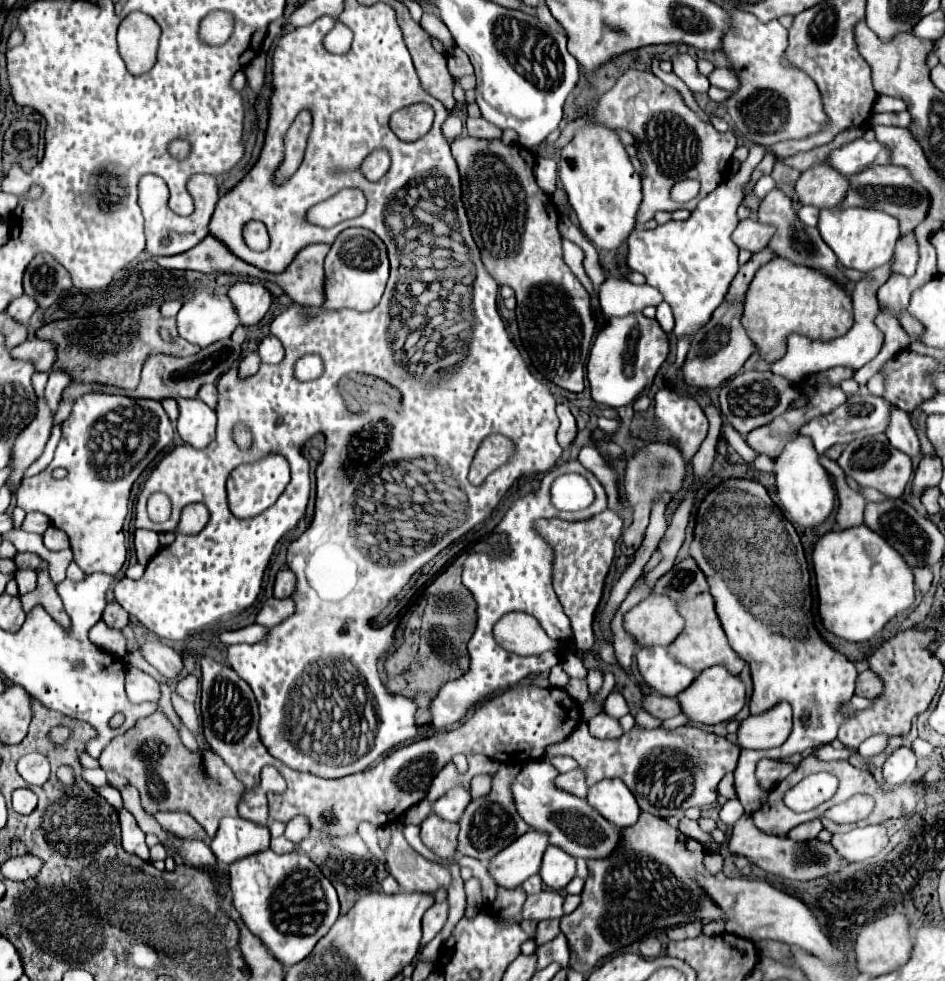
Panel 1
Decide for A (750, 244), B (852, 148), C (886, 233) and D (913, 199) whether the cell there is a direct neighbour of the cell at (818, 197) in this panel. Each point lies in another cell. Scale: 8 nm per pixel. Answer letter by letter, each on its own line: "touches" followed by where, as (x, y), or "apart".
A: apart
B: touches (835, 169)
C: touches (829, 208)
D: touches (845, 192)

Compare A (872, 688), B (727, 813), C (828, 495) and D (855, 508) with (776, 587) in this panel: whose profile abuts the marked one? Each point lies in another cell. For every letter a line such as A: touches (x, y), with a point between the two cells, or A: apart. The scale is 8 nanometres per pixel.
A: touches (854, 684)
B: touches (739, 802)
C: touches (783, 512)
D: apart

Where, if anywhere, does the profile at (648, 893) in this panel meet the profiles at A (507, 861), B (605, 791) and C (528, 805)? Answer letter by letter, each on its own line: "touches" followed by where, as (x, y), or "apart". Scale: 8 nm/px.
A: apart
B: touches (635, 823)
C: touches (612, 852)

